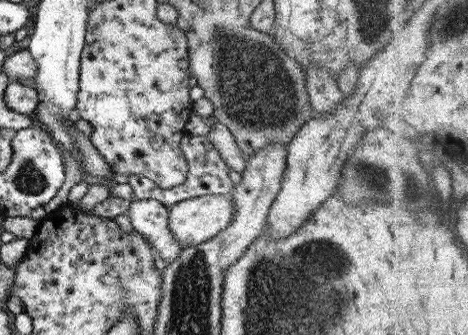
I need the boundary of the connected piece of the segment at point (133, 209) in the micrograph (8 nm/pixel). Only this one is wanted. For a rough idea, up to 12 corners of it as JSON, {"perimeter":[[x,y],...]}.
{"perimeter":[[132,199],[128,220],[168,264],[186,246],[174,240],[168,209]]}

